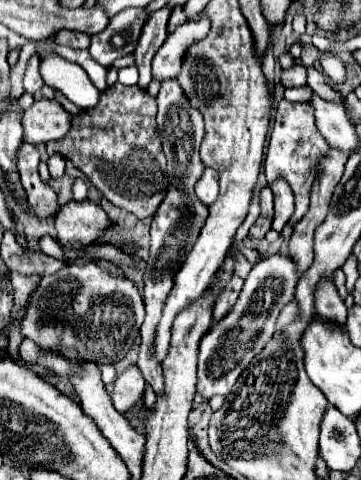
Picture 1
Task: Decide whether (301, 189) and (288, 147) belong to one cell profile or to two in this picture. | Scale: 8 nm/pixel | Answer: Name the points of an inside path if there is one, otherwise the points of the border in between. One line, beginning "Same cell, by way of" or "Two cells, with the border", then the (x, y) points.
Same cell, by way of (290, 174)

